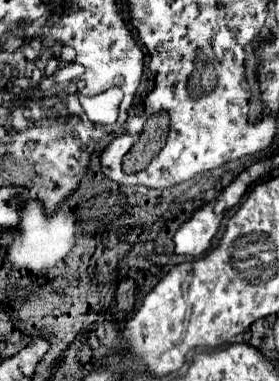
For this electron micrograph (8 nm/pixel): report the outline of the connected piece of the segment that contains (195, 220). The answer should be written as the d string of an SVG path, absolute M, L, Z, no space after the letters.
M213 206L199 208L175 233L175 253L181 256L201 256L209 250L217 234L221 216L213 214Z

